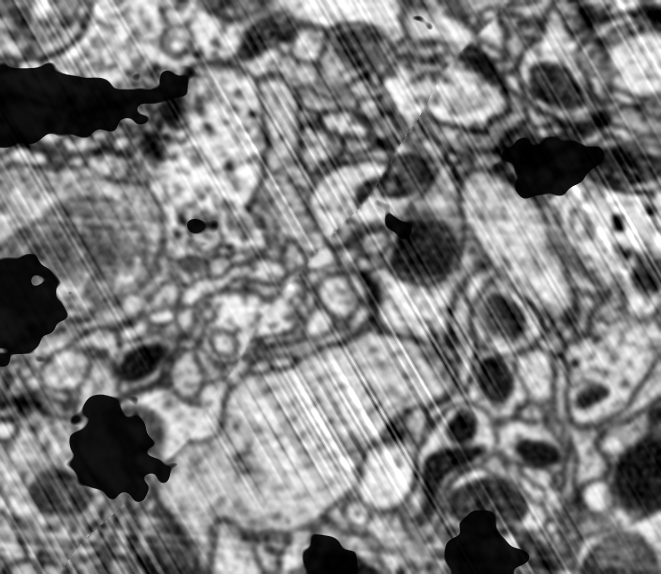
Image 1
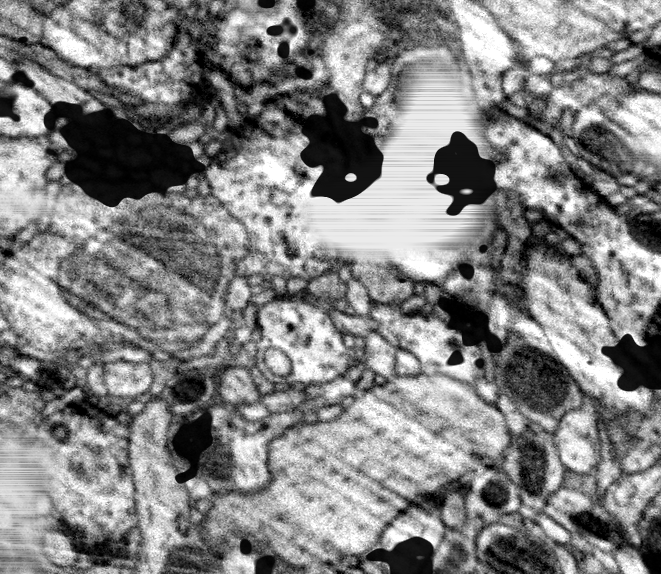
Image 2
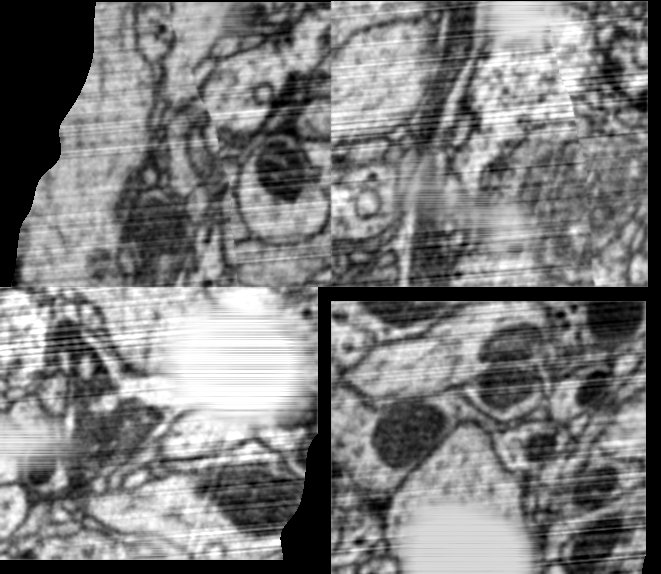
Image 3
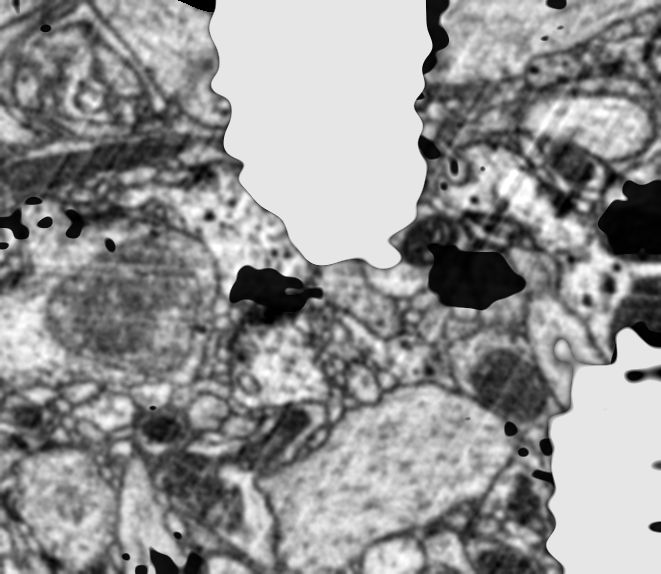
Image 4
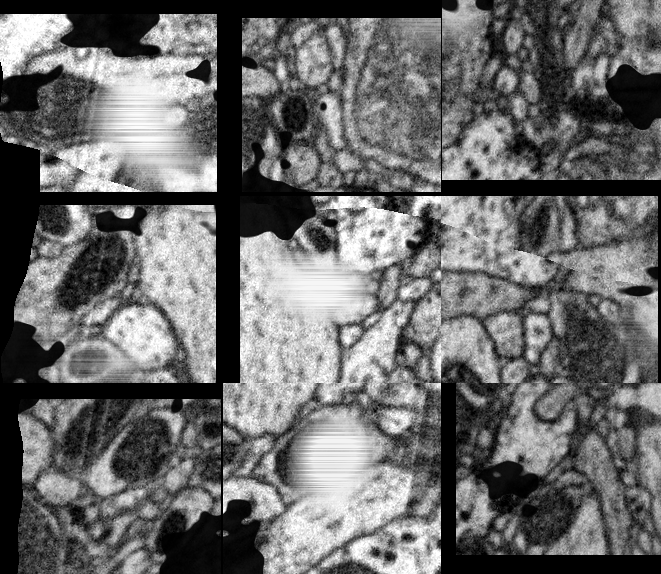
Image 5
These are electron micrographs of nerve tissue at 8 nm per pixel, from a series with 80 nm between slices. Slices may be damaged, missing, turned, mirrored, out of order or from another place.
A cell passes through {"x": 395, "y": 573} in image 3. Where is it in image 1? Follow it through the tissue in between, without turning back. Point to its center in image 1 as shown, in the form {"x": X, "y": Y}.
{"x": 335, "y": 293}

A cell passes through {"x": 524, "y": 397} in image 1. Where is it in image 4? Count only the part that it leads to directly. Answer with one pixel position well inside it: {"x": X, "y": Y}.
{"x": 523, "y": 494}

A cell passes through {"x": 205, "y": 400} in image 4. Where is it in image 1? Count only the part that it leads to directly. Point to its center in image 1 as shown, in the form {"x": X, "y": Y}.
{"x": 185, "y": 374}

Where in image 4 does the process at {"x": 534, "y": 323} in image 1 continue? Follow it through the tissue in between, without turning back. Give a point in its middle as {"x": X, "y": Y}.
{"x": 487, "y": 365}

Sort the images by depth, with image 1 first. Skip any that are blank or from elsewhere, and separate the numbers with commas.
1, 2, 5, 4, 3

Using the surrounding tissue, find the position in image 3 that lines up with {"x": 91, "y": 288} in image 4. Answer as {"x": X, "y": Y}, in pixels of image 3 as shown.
{"x": 550, "y": 247}

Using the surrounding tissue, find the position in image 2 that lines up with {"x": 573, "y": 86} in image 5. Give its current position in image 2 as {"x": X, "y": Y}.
{"x": 173, "y": 96}

